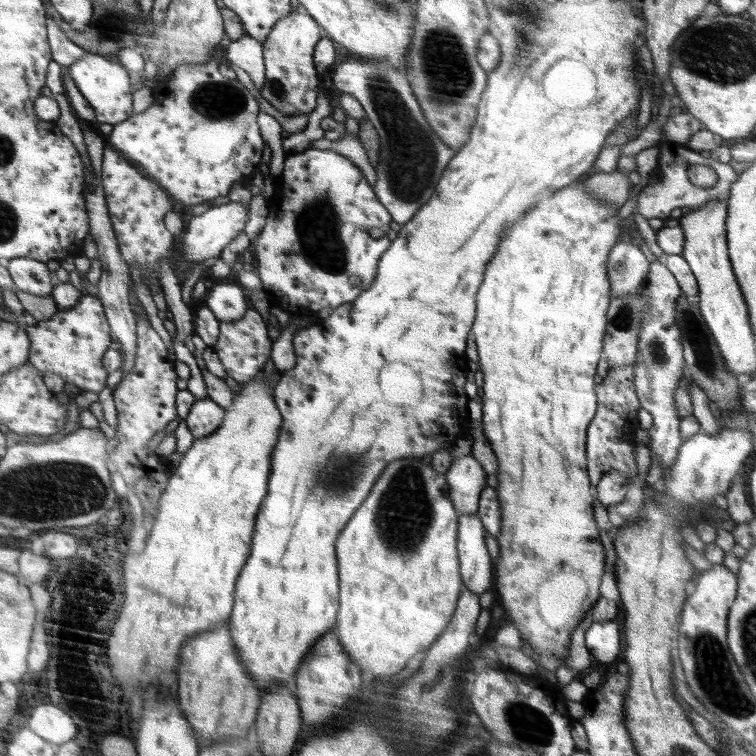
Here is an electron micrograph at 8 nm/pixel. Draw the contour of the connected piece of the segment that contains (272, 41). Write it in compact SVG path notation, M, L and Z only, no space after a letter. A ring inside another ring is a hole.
M302 8L295 9L279 20L264 44L265 82L259 88L262 98L280 114L310 114L316 108L318 76L312 62L312 52L323 30L317 20Z

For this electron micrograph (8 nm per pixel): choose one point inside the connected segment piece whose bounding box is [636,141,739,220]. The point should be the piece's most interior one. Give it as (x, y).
(674, 190)

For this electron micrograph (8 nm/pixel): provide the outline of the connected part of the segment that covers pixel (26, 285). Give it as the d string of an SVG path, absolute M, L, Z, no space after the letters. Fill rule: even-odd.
M18 257L9 261L9 269L17 282L18 289L48 297L57 287L57 280L48 263L32 257Z

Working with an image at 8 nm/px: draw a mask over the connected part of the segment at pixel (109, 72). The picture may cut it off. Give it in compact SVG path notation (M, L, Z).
M89 52L80 62L71 66L72 78L93 104L98 114L97 121L102 124L118 124L132 116L132 80L128 78L128 71L120 62L110 60L109 55Z

